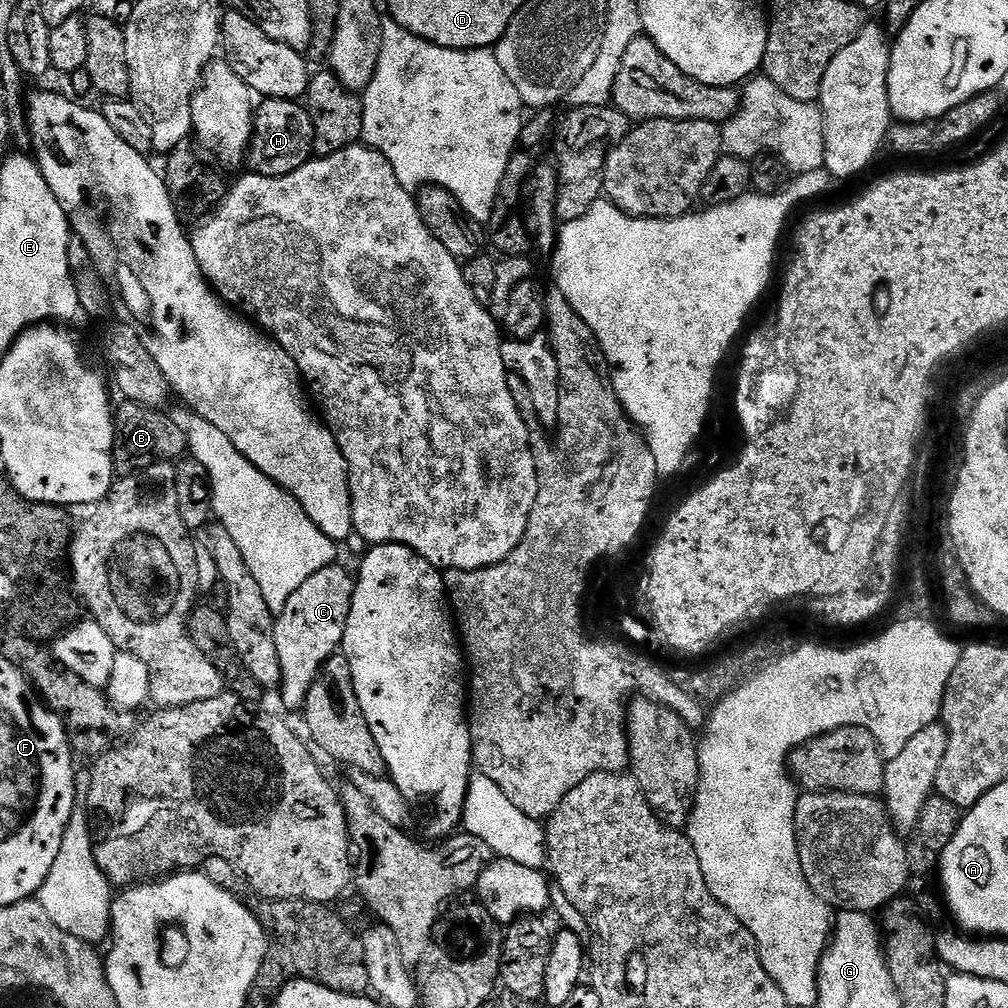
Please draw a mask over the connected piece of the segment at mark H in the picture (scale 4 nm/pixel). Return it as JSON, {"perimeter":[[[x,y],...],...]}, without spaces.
{"perimeter":[[[261,99],[255,105],[252,137],[248,143],[246,164],[257,176],[285,176],[313,159],[314,122],[307,107],[295,100]]]}

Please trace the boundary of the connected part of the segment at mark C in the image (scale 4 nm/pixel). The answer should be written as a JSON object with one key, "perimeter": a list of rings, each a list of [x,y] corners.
{"perimeter":[[[333,562],[330,566],[318,570],[318,574],[310,574],[310,578],[306,578],[306,582],[302,582],[302,586],[298,586],[294,594],[290,594],[286,606],[275,617],[274,642],[278,646],[278,662],[280,663],[278,693],[280,692],[280,700],[286,707],[303,709],[321,666],[341,651],[346,634],[346,622],[350,614],[350,602],[355,589],[353,573],[351,571],[348,573],[340,562]]]}

